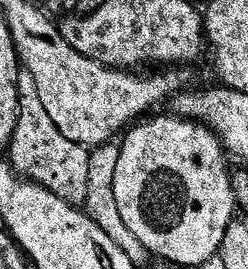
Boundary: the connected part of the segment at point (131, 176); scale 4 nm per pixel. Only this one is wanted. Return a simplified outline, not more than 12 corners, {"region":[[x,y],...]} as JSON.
{"region":[[170,112],[123,135],[110,196],[144,242],[154,175],[204,168],[200,220],[228,212],[230,169],[213,129]]}

